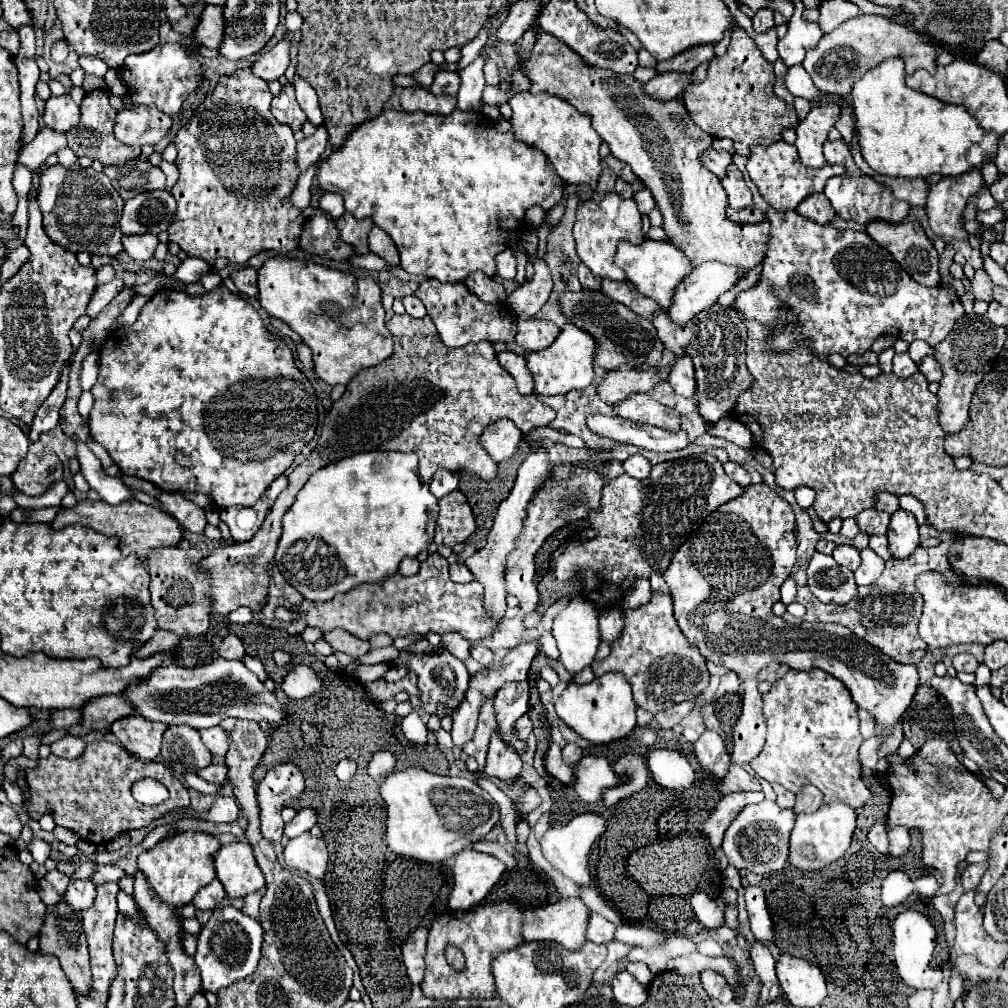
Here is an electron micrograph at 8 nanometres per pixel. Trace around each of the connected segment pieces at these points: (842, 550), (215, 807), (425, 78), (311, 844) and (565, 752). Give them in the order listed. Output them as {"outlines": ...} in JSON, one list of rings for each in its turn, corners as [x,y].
{"outlines":[[[[836,545],[836,549],[832,551],[832,557],[834,557],[840,565],[848,567],[850,571],[856,571],[858,565],[860,565],[858,549],[854,549],[852,545]]],[[[218,795],[212,803],[212,807],[204,813],[200,813],[198,817],[204,819],[204,821],[212,821],[212,823],[232,823],[238,819],[238,803],[232,799],[232,797],[224,797],[224,795]]],[[[428,63],[428,65],[424,65],[418,73],[414,73],[414,77],[416,77],[416,81],[420,81],[420,83],[422,83],[422,87],[428,87],[428,85],[432,83],[432,79],[434,79],[436,71],[440,71],[440,65]]],[[[310,833],[290,839],[284,847],[284,861],[290,869],[308,873],[310,877],[324,879],[328,867],[328,849],[322,839],[312,839]]],[[[568,743],[562,747],[562,761],[568,765],[576,765],[582,759],[582,749],[574,743]]]]}

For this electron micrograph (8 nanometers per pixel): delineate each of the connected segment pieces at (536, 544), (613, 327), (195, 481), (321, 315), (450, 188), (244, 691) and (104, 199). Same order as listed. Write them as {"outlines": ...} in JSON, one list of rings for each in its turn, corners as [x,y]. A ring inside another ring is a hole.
{"outlines":[[[[576,469],[574,477],[570,477],[566,481],[552,481],[552,477],[548,477],[544,481],[544,485],[540,487],[540,491],[536,491],[534,499],[528,503],[524,527],[522,527],[522,531],[518,535],[514,551],[506,559],[506,571],[504,571],[508,593],[516,595],[520,599],[520,607],[526,613],[532,613],[536,609],[536,605],[538,605],[538,591],[536,591],[536,585],[534,585],[534,575],[536,575],[534,555],[536,555],[536,551],[542,547],[542,543],[552,533],[556,533],[566,523],[586,519],[590,515],[590,511],[600,511],[602,487],[604,487],[604,479],[602,479],[602,475],[598,471],[594,471],[594,469]]],[[[582,289],[578,293],[572,291],[564,291],[564,295],[560,295],[560,303],[558,303],[560,311],[564,311],[564,317],[580,327],[582,331],[590,333],[596,339],[596,363],[604,369],[616,369],[624,363],[628,365],[656,365],[662,359],[662,349],[664,345],[660,343],[656,329],[652,325],[652,321],[636,315],[634,311],[630,311],[628,307],[608,299],[602,291],[590,291],[590,289]]],[[[224,285],[192,297],[178,289],[160,289],[156,295],[142,307],[138,321],[128,329],[114,329],[108,333],[106,341],[100,347],[100,375],[98,383],[92,387],[94,393],[94,409],[90,411],[90,435],[108,451],[110,459],[126,473],[140,479],[146,479],[154,483],[158,489],[168,493],[204,493],[212,497],[212,503],[216,509],[228,509],[232,505],[240,507],[252,507],[262,493],[268,489],[268,485],[282,475],[294,461],[294,457],[302,451],[302,447],[314,437],[316,425],[318,425],[318,411],[316,411],[316,393],[308,377],[296,367],[292,351],[288,345],[274,333],[266,331],[260,313],[254,309],[254,305],[232,291],[228,291]]],[[[270,257],[258,271],[258,289],[260,289],[260,307],[268,315],[282,319],[294,333],[302,337],[302,341],[312,349],[316,375],[328,385],[338,383],[346,385],[358,371],[376,367],[394,353],[392,335],[386,329],[384,309],[380,301],[382,291],[370,277],[356,277],[316,263],[300,265],[282,257]]],[[[384,109],[380,117],[356,127],[342,149],[318,163],[316,177],[324,191],[344,197],[348,213],[356,219],[372,217],[374,225],[392,237],[404,271],[438,281],[464,281],[474,271],[494,277],[496,255],[510,247],[516,231],[524,229],[526,211],[532,205],[548,211],[564,199],[564,183],[542,151],[516,141],[512,131],[500,133],[494,121],[486,123],[484,113],[460,109],[450,115]]],[[[220,657],[210,659],[198,667],[158,667],[148,683],[132,685],[124,691],[124,697],[136,707],[136,713],[166,725],[190,725],[194,729],[214,727],[226,717],[268,721],[270,725],[282,725],[290,717],[288,709],[278,701],[274,691],[268,691],[262,681],[244,667],[242,661],[226,661]]],[[[60,163],[54,167],[46,167],[40,179],[38,203],[44,213],[46,235],[66,251],[72,253],[88,251],[90,255],[96,253],[96,255],[110,255],[110,257],[116,257],[122,251],[120,215],[122,215],[124,201],[104,173],[96,173],[92,169],[78,169],[78,167],[66,169]],[[84,171],[88,171],[90,175],[88,183],[84,183]]]]}

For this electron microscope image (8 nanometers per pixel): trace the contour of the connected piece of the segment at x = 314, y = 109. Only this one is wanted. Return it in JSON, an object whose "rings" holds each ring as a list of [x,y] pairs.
{"rings":[[[298,75],[294,76],[295,96],[308,120],[316,127],[323,123],[323,115],[319,107],[316,91]]]}

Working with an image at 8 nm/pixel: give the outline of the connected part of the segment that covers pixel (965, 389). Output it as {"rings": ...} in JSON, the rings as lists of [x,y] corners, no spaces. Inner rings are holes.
{"rings":[[[970,313],[960,317],[956,321],[956,327],[952,329],[952,335],[948,335],[944,343],[938,343],[934,347],[934,357],[942,365],[942,373],[944,373],[936,397],[938,397],[938,421],[946,435],[960,433],[964,429],[964,423],[968,423],[968,411],[974,389],[978,387],[978,383],[984,381],[988,369],[992,371],[992,363],[996,361],[1004,343],[1006,343],[1004,327],[996,327],[988,323],[984,315]]]}

